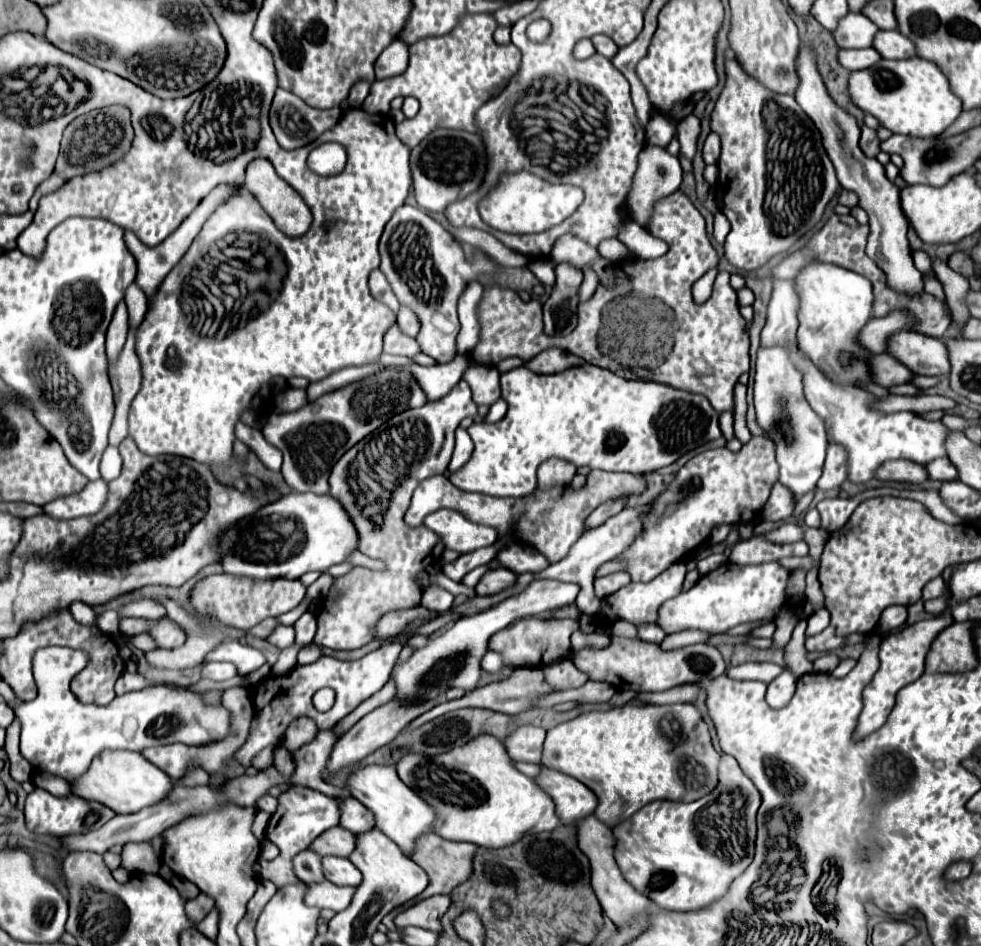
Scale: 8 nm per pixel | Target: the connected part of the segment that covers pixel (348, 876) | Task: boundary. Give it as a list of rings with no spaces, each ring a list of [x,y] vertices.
[[[325,856],[325,878],[337,886],[359,886],[363,874],[349,858]]]

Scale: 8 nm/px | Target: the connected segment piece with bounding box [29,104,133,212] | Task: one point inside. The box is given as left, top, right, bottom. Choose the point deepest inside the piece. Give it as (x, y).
(93, 141)

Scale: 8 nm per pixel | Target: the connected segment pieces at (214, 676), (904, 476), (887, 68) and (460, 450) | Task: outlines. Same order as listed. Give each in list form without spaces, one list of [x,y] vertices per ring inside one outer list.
[[[209,662],[201,668],[201,678],[209,678],[215,682],[231,680],[237,674],[237,668],[229,662]]]
[[[897,460],[885,462],[881,470],[877,470],[877,478],[885,482],[909,482],[909,484],[923,484],[929,480],[925,466],[911,462],[911,460]]]
[[[919,56],[907,60],[881,60],[869,70],[851,72],[849,94],[861,110],[879,118],[885,128],[905,136],[939,136],[963,112],[963,102],[951,92],[947,76],[933,62]]]
[[[458,427],[455,433],[455,452],[453,452],[449,470],[451,470],[451,472],[461,470],[461,468],[469,462],[471,454],[473,454],[473,440],[471,440],[471,436],[467,434],[465,428]]]

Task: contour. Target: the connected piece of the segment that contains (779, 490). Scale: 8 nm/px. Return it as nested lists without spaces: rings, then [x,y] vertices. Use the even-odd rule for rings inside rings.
[[[777,482],[771,490],[767,504],[763,506],[763,518],[769,522],[777,522],[787,520],[791,514],[793,514],[793,498],[789,498],[789,490],[785,490],[785,486]]]

